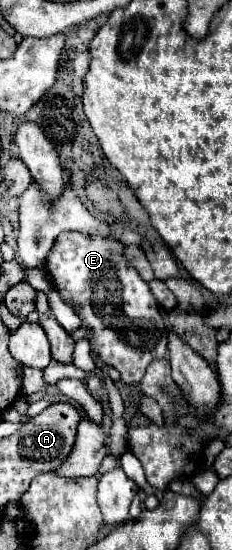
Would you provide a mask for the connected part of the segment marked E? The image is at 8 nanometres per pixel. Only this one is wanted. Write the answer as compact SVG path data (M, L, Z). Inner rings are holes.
M61 233L49 251L45 269L51 277L51 283L59 289L59 295L65 301L73 301L81 321L93 327L93 335L89 339L93 351L97 351L107 365L115 367L121 373L123 383L139 383L145 375L147 365L155 359L165 357L165 317L153 299L149 285L123 257L123 243L111 237L103 239L83 233Z

